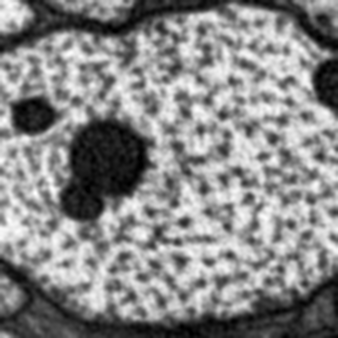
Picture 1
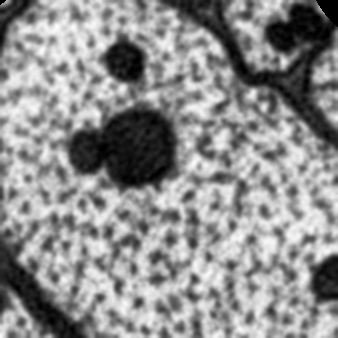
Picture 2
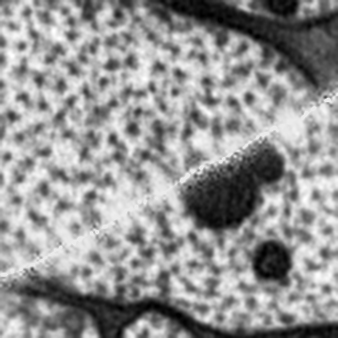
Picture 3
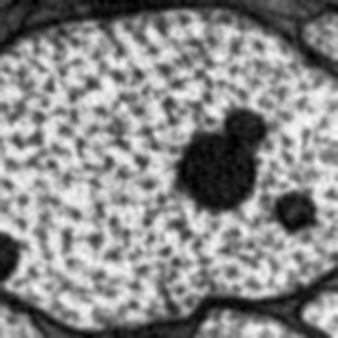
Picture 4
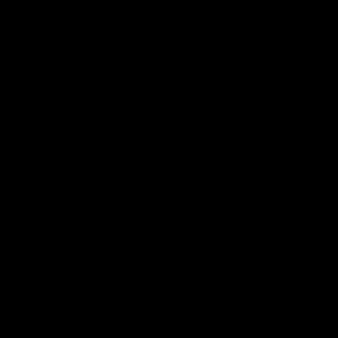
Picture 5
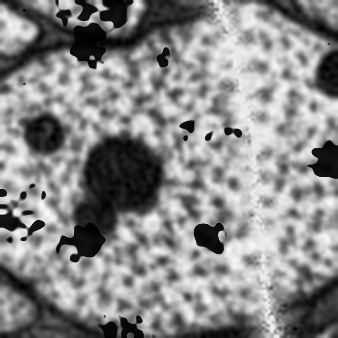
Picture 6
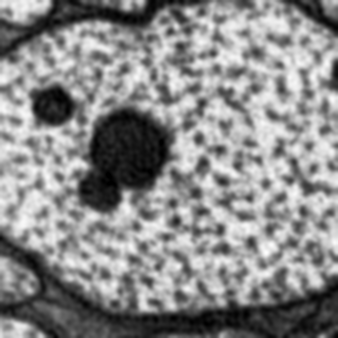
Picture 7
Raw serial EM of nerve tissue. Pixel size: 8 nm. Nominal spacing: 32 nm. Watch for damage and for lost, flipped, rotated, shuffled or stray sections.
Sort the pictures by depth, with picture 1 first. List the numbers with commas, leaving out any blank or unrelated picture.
1, 2, 7, 4, 6, 3

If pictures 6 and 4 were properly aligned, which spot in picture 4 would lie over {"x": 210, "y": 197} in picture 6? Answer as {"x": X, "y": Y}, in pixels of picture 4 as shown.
{"x": 130, "y": 148}

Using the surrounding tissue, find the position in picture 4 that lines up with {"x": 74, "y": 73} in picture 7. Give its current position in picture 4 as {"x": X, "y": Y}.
{"x": 274, "y": 245}

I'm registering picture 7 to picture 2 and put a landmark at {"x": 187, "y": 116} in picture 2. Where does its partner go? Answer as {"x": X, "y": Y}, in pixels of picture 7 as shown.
{"x": 135, "y": 91}

